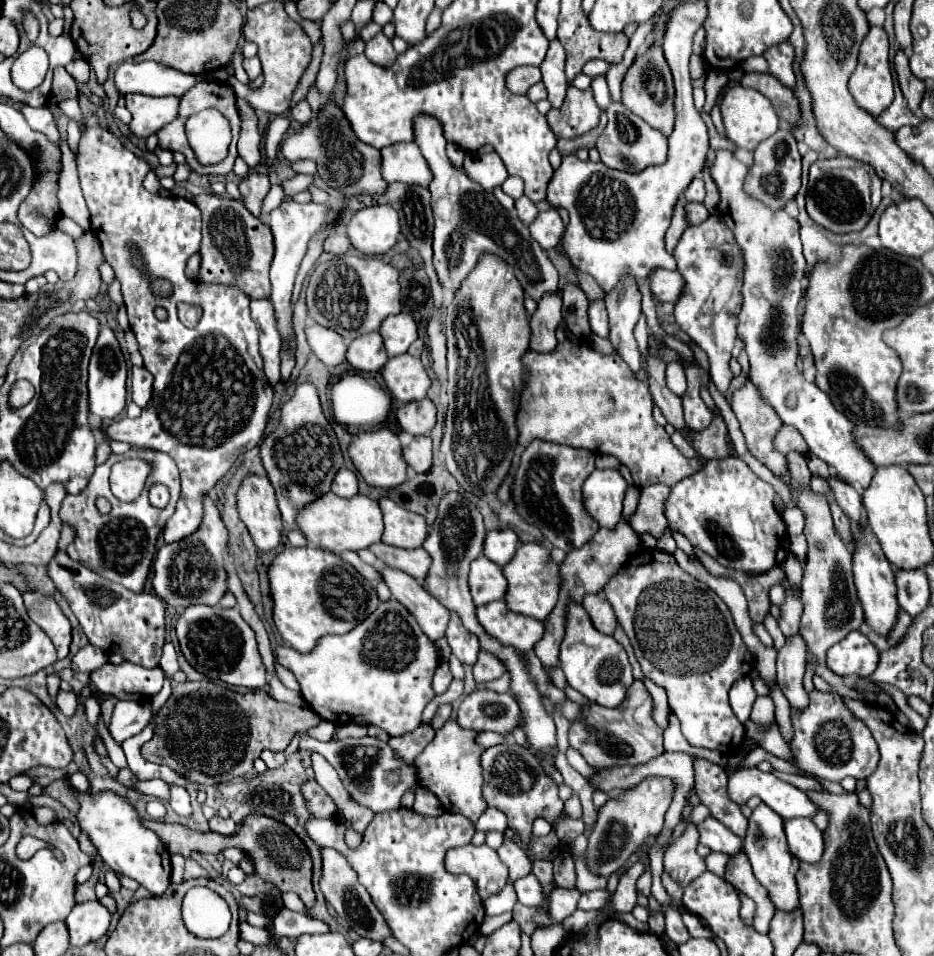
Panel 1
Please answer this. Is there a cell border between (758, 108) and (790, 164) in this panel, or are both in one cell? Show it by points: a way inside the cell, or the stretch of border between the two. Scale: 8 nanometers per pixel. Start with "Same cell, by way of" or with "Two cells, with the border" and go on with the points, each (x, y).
Two cells, with the border (754, 152), (760, 141), (768, 139), (779, 129)

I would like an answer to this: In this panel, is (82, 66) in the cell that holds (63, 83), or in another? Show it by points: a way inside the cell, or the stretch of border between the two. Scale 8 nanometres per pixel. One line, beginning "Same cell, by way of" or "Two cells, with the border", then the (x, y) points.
Two cells, with the border (64, 66), (67, 70), (67, 73), (69, 73), (69, 75), (71, 75), (71, 77), (73, 77), (73, 79), (75, 79), (75, 81), (77, 82)

